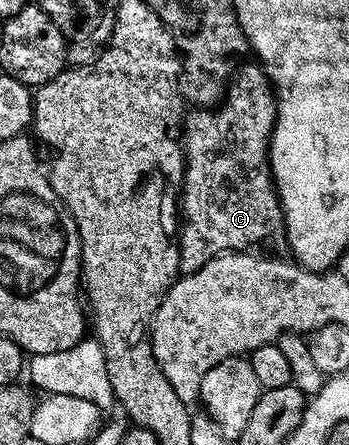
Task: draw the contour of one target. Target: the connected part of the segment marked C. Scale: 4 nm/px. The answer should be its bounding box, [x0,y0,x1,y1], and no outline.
[179,64,287,273]

